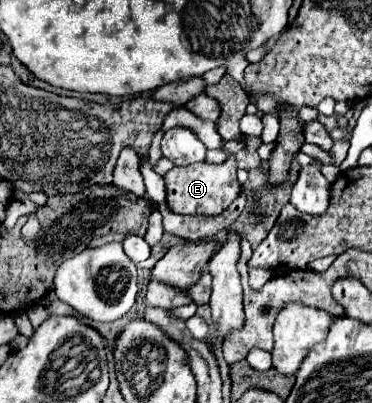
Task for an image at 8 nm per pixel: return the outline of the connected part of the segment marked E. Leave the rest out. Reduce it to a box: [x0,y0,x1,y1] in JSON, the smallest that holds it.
[163,155,241,217]

